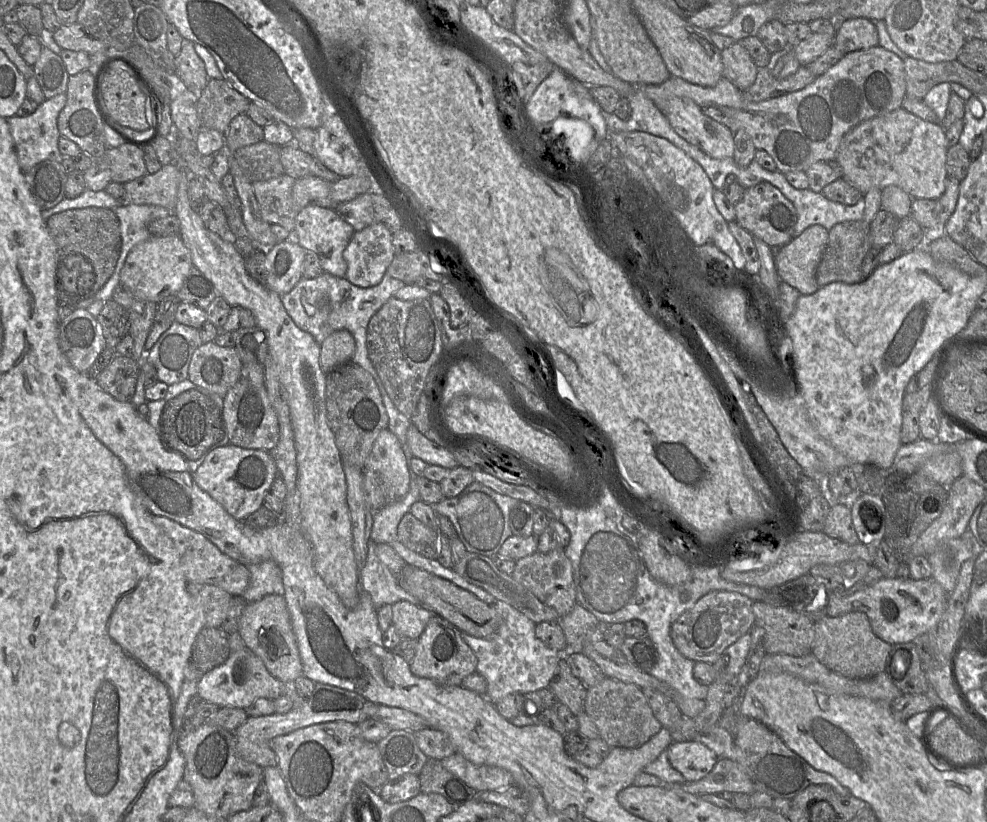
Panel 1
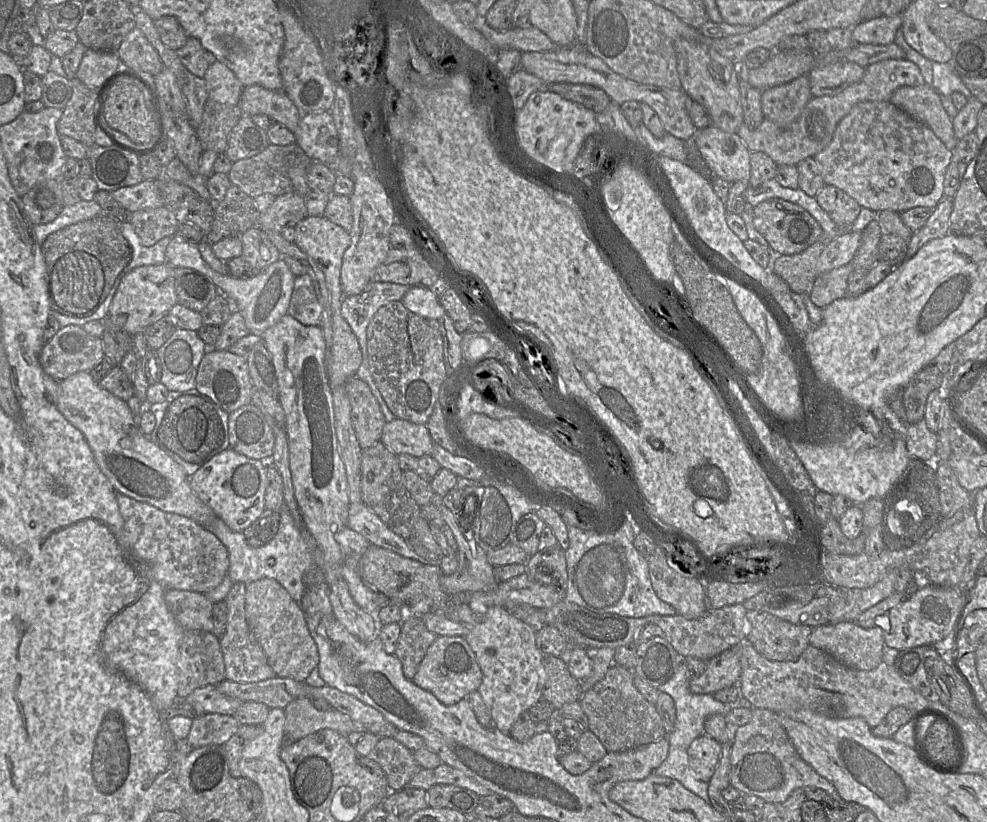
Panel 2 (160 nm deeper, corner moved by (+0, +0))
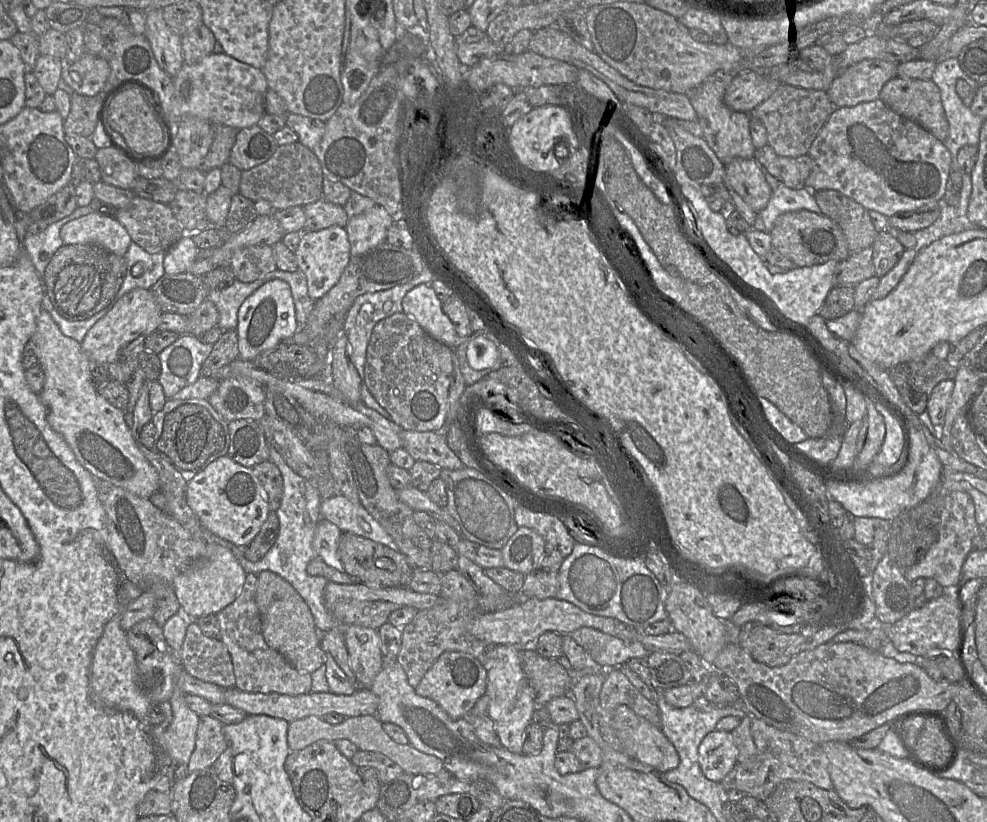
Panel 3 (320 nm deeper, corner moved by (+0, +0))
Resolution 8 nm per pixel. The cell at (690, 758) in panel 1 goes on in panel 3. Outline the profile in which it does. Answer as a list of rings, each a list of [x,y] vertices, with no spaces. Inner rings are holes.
[[[709,732],[698,747],[698,762],[704,776],[720,783],[737,763],[738,750],[731,733]]]

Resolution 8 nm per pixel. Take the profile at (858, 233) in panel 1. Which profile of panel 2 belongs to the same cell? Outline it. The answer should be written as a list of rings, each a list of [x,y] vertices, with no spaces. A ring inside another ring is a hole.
[[[852,263],[819,275],[810,291],[810,300],[820,308],[825,308],[833,301],[846,297],[848,277],[854,270]]]

